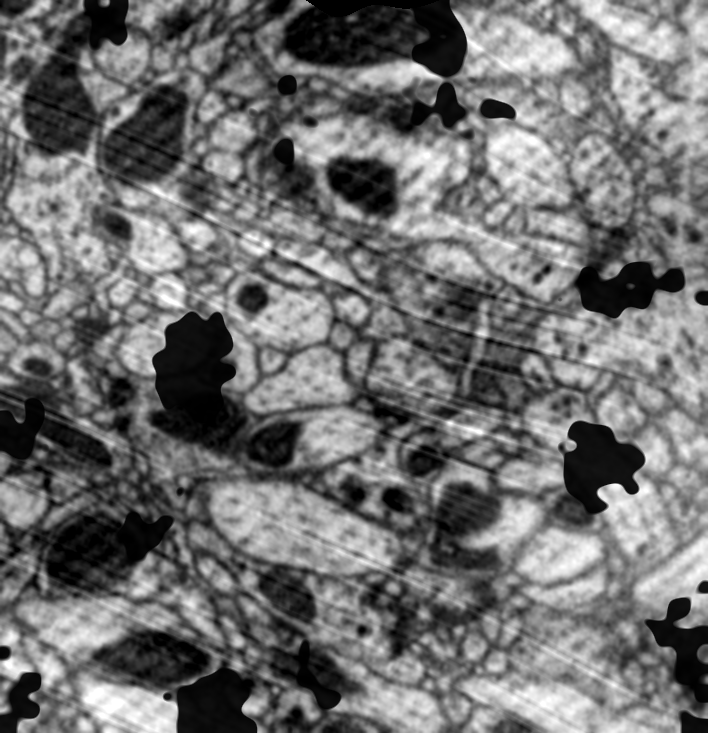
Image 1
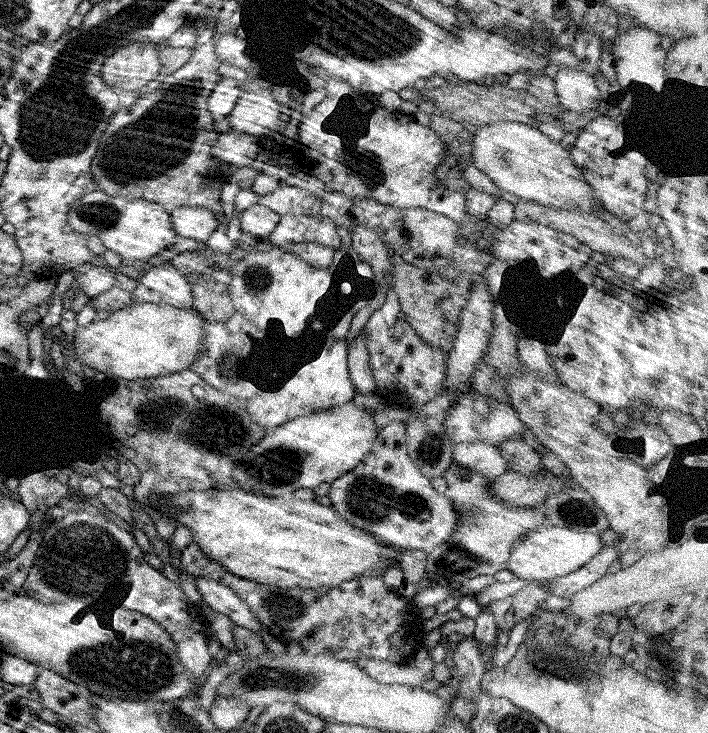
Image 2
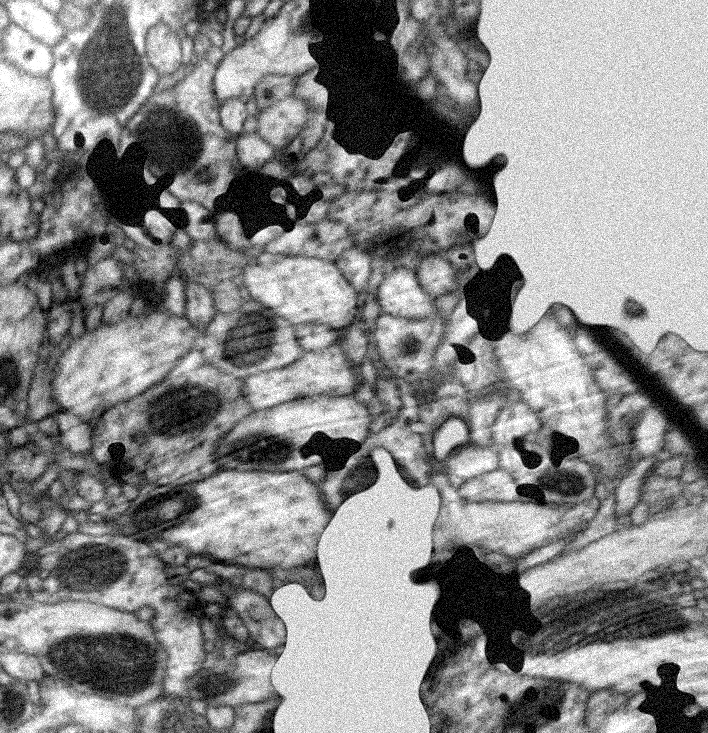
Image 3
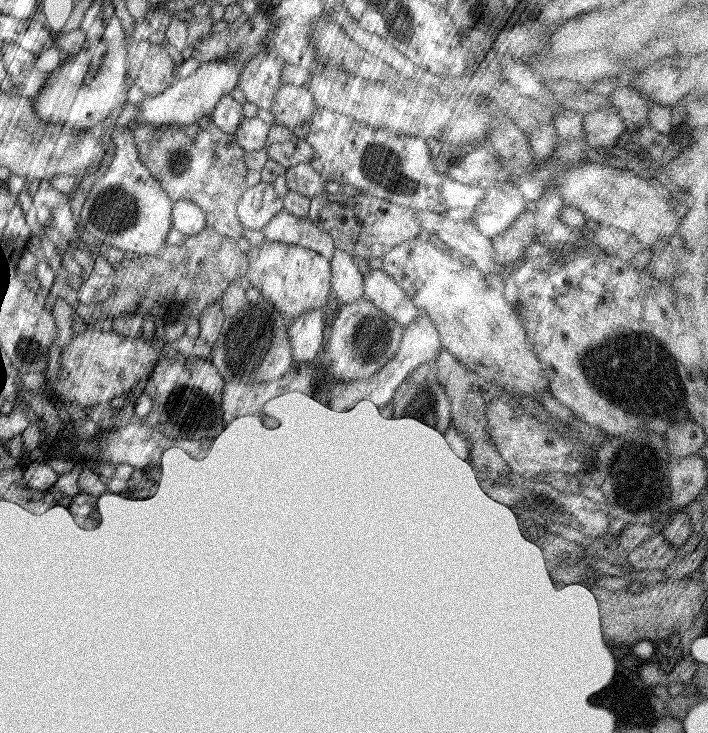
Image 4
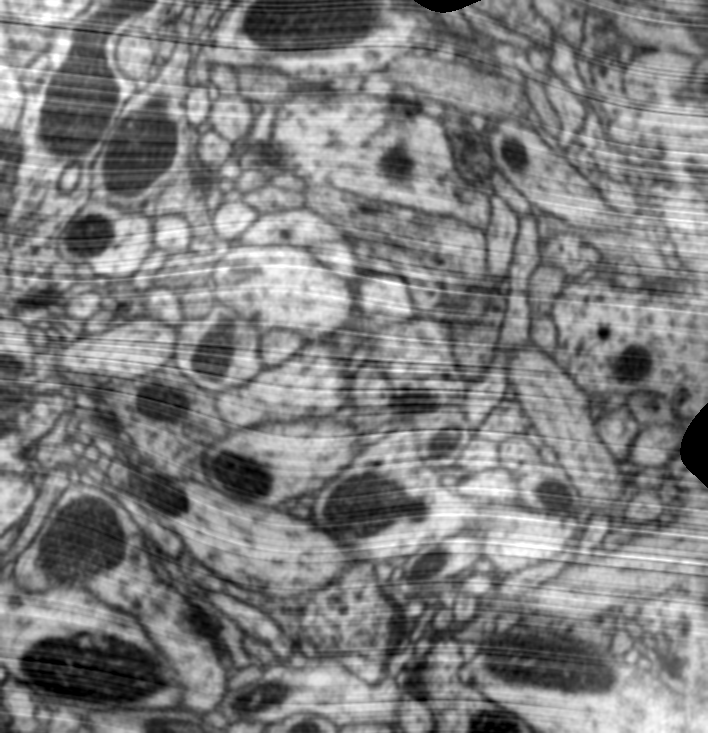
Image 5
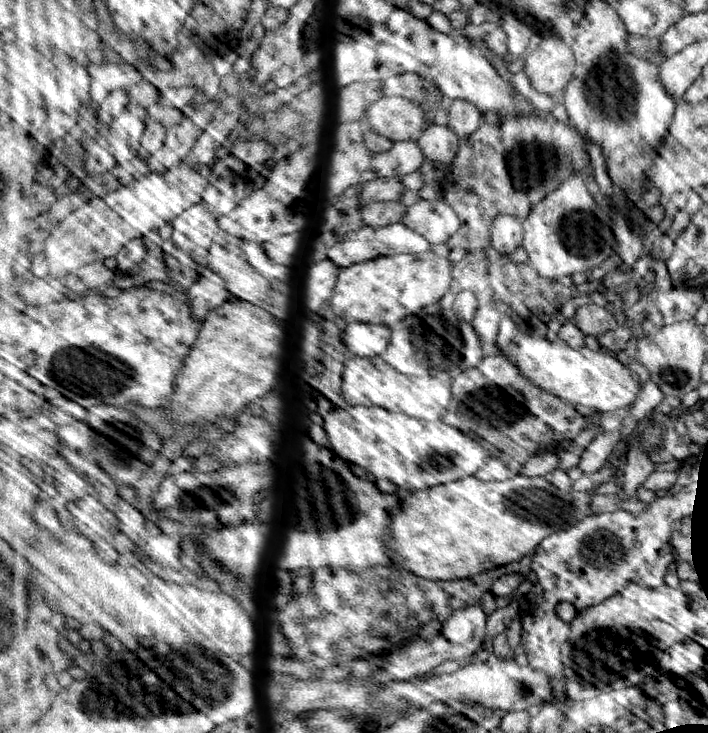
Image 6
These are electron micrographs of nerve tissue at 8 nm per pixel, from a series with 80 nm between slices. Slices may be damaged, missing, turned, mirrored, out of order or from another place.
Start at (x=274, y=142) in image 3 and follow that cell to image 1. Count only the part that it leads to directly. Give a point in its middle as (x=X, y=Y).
(x=235, y=131)

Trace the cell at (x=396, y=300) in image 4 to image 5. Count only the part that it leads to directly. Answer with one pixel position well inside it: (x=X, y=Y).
(x=384, y=299)

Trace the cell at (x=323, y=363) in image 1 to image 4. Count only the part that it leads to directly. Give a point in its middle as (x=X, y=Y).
(x=245, y=410)

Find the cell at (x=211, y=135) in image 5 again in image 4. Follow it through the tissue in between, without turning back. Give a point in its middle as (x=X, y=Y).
(x=252, y=138)

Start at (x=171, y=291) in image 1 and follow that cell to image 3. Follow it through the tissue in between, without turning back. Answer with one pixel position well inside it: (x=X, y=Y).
(x=200, y=309)

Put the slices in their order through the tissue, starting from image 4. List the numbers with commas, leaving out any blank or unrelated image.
4, 6, 3, 5, 2, 1

